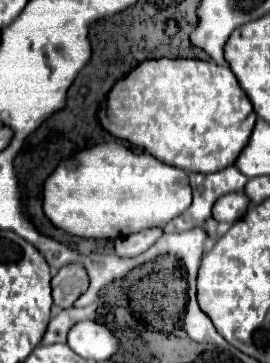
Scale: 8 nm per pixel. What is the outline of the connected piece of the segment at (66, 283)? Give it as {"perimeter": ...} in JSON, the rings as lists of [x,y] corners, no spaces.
{"perimeter":[[[81,264],[63,266],[51,280],[53,304],[59,308],[71,308],[73,302],[87,290],[89,276]]]}

